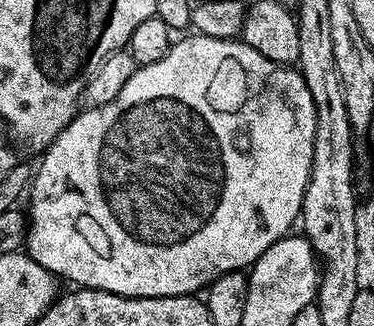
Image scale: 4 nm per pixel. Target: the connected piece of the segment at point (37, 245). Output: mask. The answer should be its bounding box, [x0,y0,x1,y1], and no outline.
[24,35,315,297]

